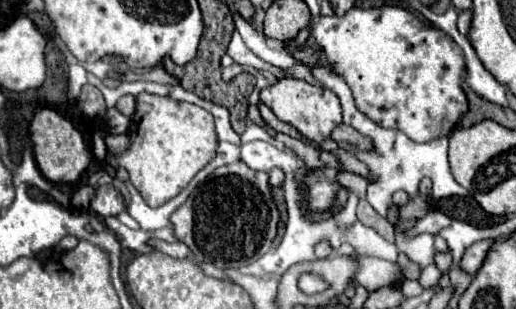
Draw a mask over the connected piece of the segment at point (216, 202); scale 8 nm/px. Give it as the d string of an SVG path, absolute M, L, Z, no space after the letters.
M243 161L225 165L215 169L191 195L189 199L171 215L173 233L175 237L185 243L191 253L197 257L197 261L213 263L221 269L239 269L243 265L249 265L251 261L265 255L275 239L279 213L275 207L275 201L271 197L269 187L269 175L265 171L253 171Z

